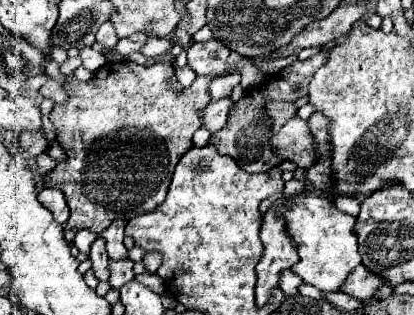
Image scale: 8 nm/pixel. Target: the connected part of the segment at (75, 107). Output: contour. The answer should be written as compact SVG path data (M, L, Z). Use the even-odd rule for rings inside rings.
M118 61L100 67L86 83L70 81L68 105L56 105L50 113L50 121L56 127L56 141L66 151L66 161L58 163L46 181L46 187L56 187L64 193L70 207L70 219L64 229L90 229L100 233L114 217L130 221L130 217L148 213L164 201L174 165L192 145L192 135L202 125L200 113L210 103L206 85L212 79L198 75L184 93L170 93L166 89L166 77L170 73L174 73L174 67L168 61L146 67L132 61Z

